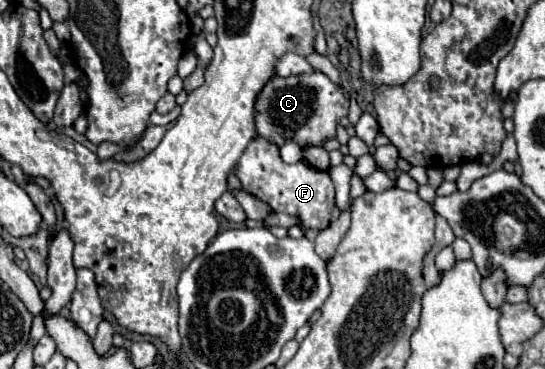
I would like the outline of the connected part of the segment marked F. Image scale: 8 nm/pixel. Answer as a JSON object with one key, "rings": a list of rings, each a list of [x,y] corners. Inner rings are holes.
{"rings":[[[254,139],[236,165],[236,175],[242,181],[244,189],[254,197],[268,203],[274,211],[284,211],[290,215],[298,215],[302,225],[308,229],[324,229],[330,223],[330,213],[334,209],[334,185],[326,171],[312,169],[304,163],[288,165],[282,161],[276,145]]]}

